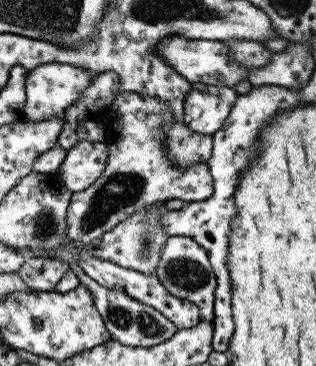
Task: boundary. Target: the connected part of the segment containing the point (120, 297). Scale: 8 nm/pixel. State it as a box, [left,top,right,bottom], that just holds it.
[68,260,177,348]

